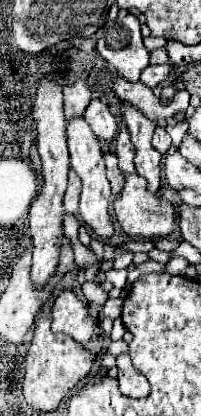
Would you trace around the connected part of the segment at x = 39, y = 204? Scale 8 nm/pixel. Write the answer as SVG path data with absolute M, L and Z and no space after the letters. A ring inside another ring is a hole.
M44 77L40 87L36 87L36 103L32 109L32 117L37 127L37 148L40 153L42 171L44 171L44 185L36 195L30 207L30 233L34 243L34 257L32 257L31 281L36 285L44 285L48 277L56 271L60 243L64 237L62 229L62 197L66 191L68 169L70 169L70 153L66 147L66 117L64 117L63 92L60 83L54 77Z

